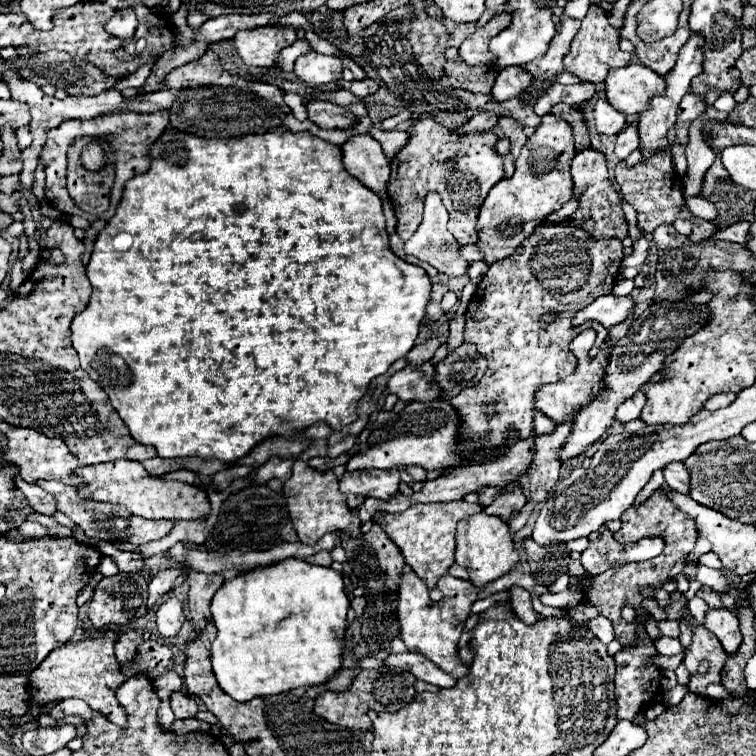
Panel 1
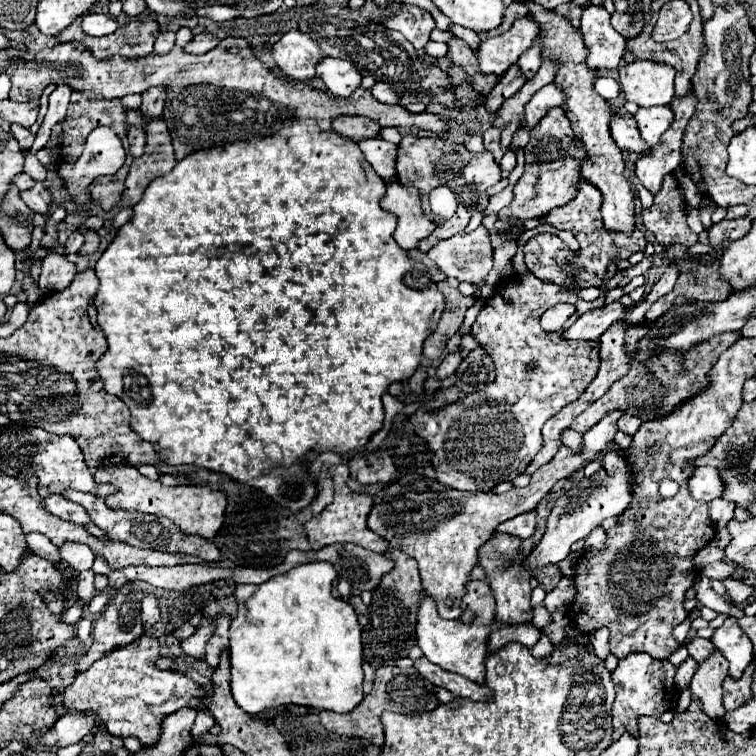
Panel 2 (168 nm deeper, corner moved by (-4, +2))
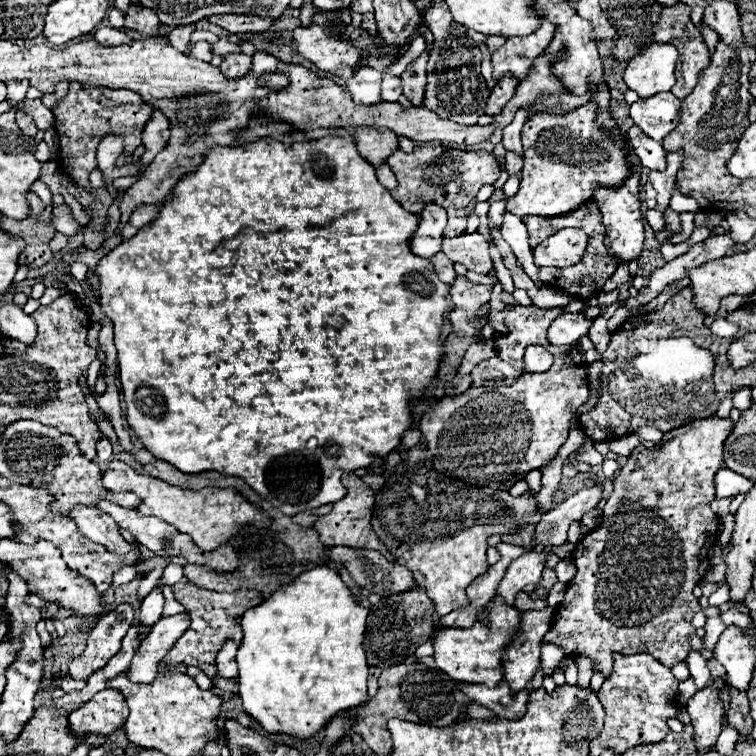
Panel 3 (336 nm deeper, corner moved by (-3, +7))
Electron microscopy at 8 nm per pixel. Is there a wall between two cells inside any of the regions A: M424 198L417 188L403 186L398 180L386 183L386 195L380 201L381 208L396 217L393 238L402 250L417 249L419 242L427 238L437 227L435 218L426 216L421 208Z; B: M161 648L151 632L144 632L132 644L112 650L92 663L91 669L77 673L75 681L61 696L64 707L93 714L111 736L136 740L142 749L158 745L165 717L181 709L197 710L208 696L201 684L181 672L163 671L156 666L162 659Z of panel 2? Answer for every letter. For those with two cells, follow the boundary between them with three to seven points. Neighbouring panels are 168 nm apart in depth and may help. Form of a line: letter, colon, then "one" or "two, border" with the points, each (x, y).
A: one
B: one

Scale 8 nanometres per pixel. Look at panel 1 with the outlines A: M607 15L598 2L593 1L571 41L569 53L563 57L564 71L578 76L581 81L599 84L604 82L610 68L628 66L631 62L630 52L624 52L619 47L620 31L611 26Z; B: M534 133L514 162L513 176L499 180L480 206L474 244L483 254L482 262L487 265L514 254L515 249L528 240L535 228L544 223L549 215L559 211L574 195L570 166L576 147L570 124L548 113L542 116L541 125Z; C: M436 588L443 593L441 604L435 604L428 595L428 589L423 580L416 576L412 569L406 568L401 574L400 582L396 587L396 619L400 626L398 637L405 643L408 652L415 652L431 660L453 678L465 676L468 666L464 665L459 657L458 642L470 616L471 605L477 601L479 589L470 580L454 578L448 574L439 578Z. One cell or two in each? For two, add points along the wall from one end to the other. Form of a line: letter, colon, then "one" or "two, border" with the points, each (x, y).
A: one
B: one
C: one

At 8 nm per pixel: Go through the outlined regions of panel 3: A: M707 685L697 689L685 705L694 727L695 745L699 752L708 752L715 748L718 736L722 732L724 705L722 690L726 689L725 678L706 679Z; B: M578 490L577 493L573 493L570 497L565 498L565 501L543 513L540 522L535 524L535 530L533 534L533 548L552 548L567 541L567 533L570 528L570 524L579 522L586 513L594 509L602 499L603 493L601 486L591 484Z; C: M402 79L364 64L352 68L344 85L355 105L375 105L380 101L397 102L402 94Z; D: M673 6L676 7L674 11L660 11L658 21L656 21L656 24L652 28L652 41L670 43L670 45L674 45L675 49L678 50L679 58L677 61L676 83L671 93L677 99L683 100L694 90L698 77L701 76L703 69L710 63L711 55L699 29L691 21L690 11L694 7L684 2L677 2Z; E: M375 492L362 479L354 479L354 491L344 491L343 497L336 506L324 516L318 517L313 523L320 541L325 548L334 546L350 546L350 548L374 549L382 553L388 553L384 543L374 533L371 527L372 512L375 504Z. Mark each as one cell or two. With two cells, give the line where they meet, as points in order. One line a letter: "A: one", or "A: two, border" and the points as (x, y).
A: one
B: one
C: two, border (382, 72), (379, 94), (383, 99)
D: one
E: one

